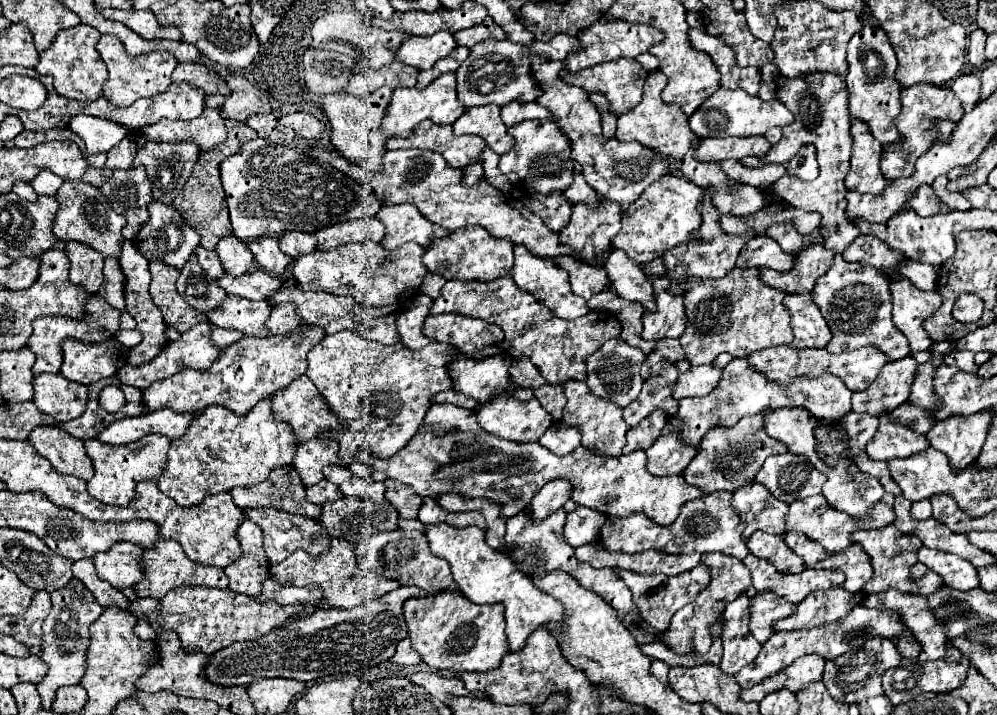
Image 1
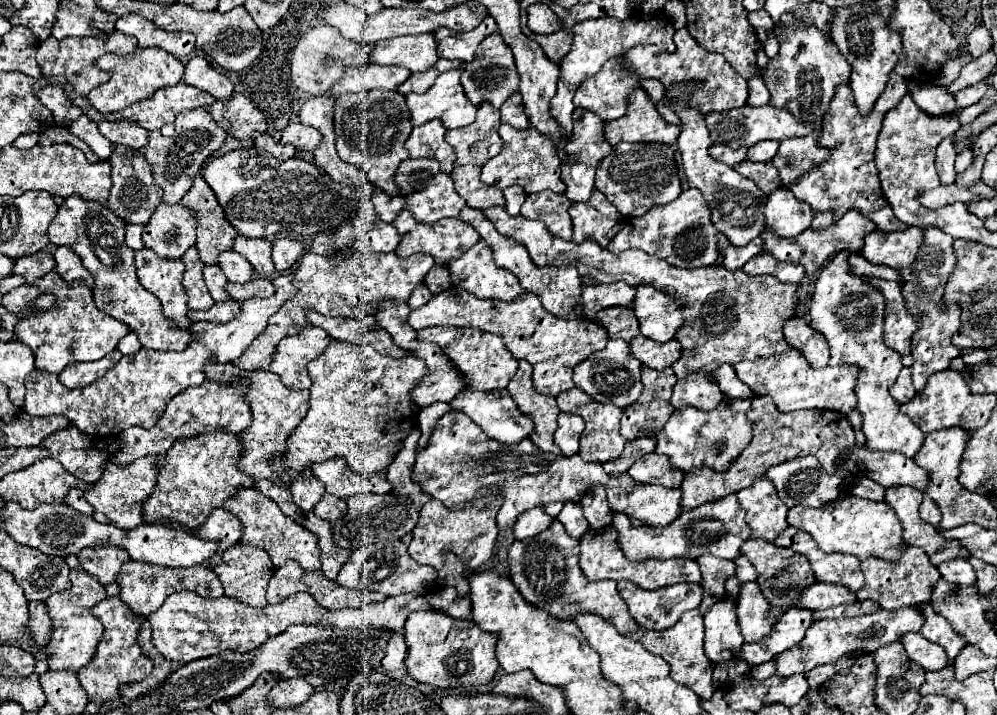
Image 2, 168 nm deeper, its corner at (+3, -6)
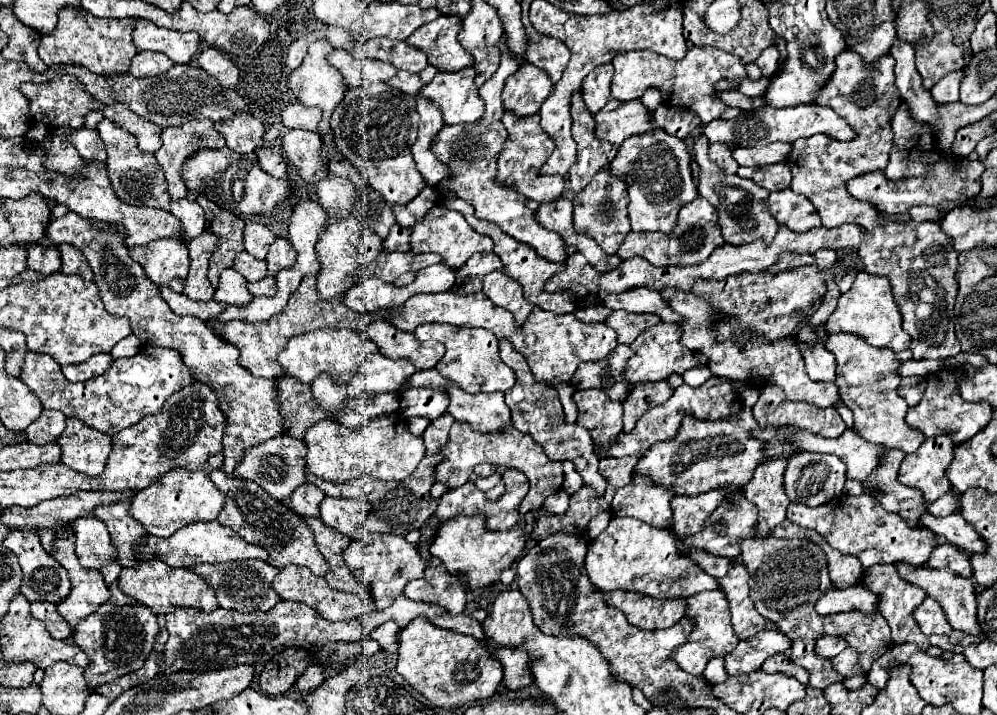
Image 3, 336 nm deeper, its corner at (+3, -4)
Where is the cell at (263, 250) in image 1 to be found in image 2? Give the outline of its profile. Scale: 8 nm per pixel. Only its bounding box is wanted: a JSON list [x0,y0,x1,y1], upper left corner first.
[233,236,277,276]

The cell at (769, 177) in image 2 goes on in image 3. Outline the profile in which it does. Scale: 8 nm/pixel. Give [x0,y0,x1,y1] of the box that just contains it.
[737,162,791,192]

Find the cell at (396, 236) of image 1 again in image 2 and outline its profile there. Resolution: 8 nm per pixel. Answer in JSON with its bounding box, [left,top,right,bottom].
[393,210,479,264]

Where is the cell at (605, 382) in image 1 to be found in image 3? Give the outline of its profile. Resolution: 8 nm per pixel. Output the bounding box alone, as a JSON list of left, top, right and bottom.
[571,344,633,400]

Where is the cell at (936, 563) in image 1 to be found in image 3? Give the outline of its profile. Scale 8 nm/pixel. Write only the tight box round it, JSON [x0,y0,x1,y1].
[927,544,973,578]

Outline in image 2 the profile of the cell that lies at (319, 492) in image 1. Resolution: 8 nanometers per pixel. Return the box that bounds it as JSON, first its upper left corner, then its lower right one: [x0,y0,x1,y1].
[313,494,347,522]

